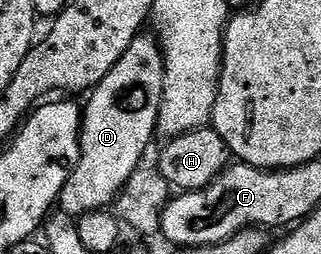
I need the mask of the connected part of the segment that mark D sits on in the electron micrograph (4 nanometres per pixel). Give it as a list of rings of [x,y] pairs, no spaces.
[[[141,34],[134,42],[130,42],[130,50],[118,58],[114,70],[102,78],[102,82],[91,89],[87,97],[88,105],[82,108],[80,121],[80,157],[78,166],[74,166],[74,174],[60,191],[58,208],[61,213],[72,218],[85,216],[88,212],[99,212],[107,209],[116,197],[130,182],[130,174],[134,174],[145,163],[144,155],[152,144],[152,136],[157,135],[156,123],[160,113],[160,99],[164,89],[164,53],[160,51],[160,42],[152,34]]]

